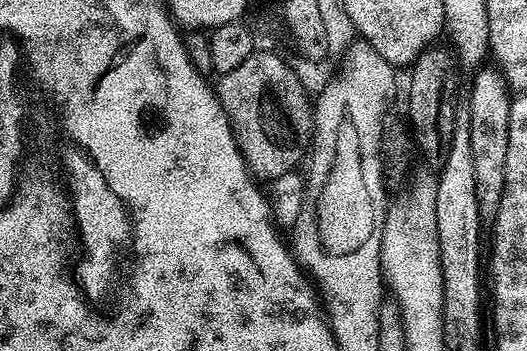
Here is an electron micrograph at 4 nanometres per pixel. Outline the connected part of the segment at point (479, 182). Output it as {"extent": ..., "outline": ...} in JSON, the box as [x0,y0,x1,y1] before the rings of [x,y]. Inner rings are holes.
{"extent":[469,65,511,221],"outline":[[[484,65],[474,72],[475,80],[469,93],[469,145],[472,146],[474,181],[478,199],[478,211],[482,220],[493,221],[500,207],[504,192],[505,156],[508,153],[509,109],[511,88],[503,72],[495,65]]]}

